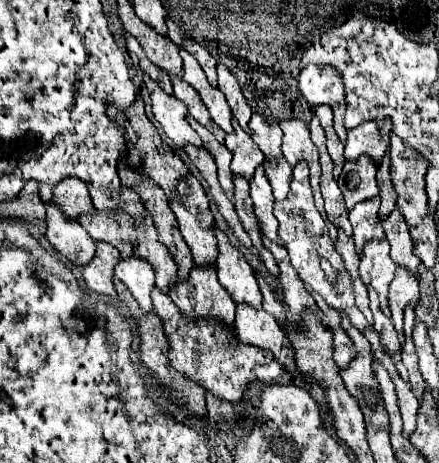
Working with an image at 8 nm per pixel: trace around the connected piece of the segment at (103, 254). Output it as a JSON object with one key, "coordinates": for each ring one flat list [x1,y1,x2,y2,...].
{"coordinates":[[98,241,94,259,82,267,86,285,96,293,116,297,116,291,112,285,112,275,114,275,114,265,118,259,120,259,120,253,118,253,118,249,114,249,114,245]]}

